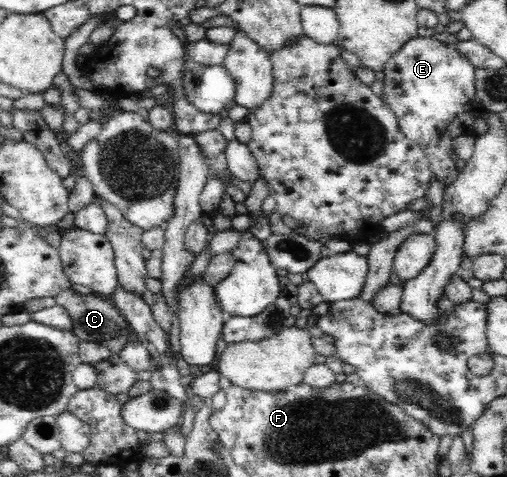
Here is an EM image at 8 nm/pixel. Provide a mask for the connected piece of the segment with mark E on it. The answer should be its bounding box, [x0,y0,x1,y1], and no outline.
[381,36,486,187]

